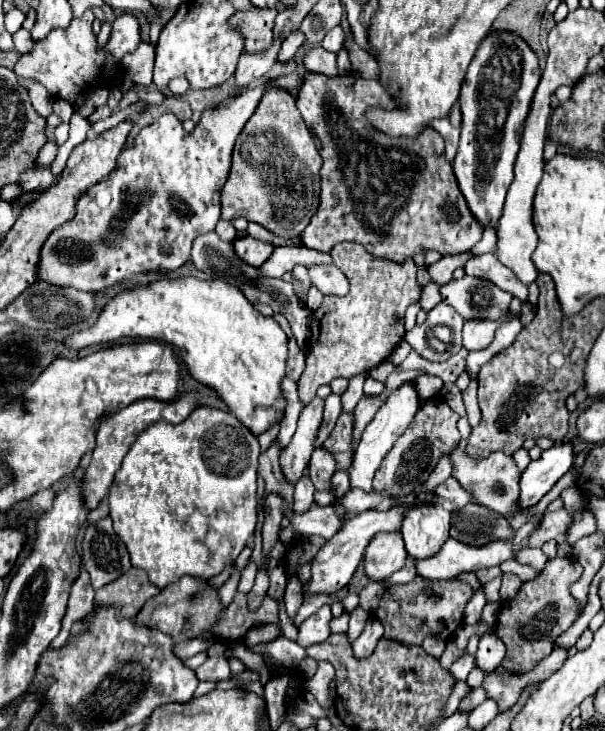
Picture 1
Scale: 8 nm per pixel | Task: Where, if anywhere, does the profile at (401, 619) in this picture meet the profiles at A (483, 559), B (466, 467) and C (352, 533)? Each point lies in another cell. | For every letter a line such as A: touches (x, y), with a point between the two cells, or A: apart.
A: touches (436, 579)
B: apart
C: apart

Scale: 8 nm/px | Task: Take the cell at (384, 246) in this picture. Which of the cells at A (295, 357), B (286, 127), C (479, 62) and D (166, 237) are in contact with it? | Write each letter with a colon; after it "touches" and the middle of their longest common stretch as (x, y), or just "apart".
A: apart
B: touches (318, 155)
C: touches (463, 197)
D: touches (301, 84)

